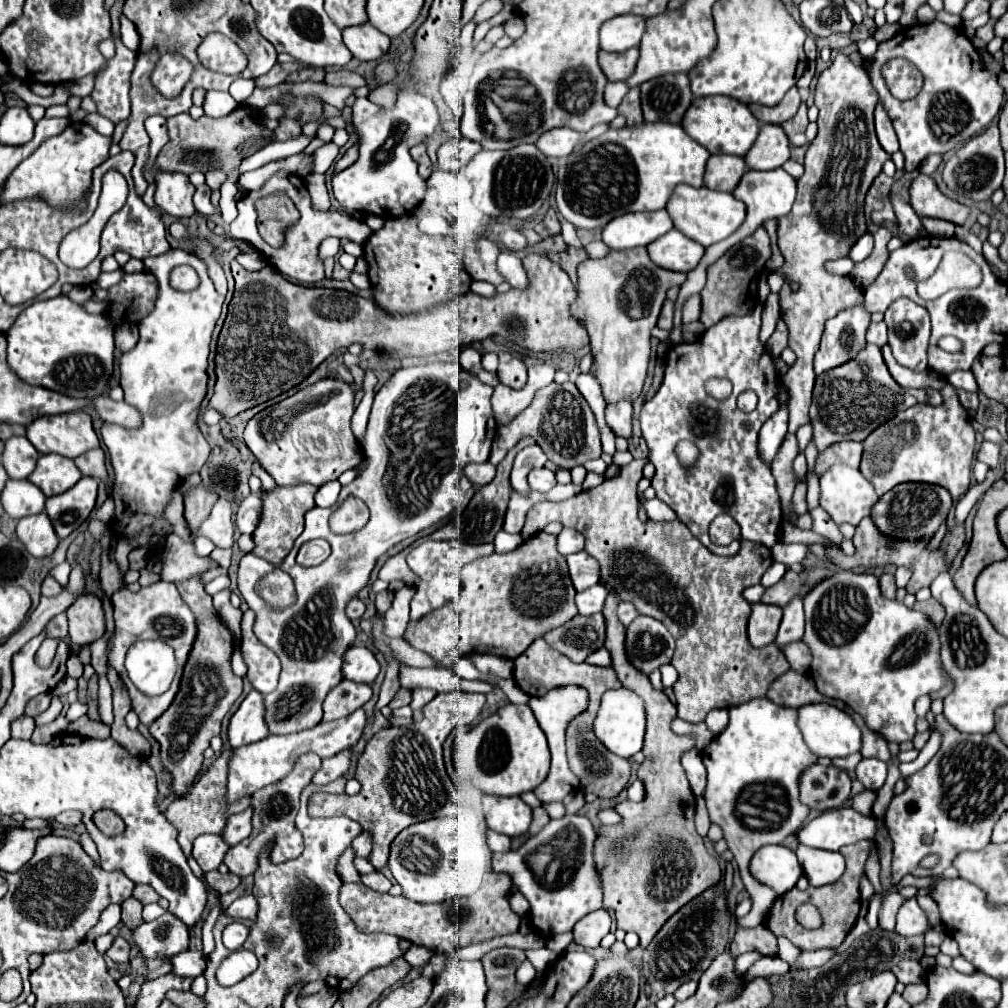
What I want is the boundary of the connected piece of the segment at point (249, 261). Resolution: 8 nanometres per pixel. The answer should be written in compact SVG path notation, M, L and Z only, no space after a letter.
M253 251L253 253L249 253L249 255L239 253L239 255L237 255L237 261L239 261L247 271L259 271L259 269L263 269L263 267L267 265L265 257L261 257L261 253L257 253L257 251Z

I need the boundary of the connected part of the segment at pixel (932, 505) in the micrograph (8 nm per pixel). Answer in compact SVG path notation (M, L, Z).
M901 483L887 491L877 505L873 507L871 517L875 519L875 525L881 533L885 533L891 539L899 541L921 541L921 539L931 539L943 521L947 519L947 513L953 505L953 499L947 489L939 485L929 485L929 483Z

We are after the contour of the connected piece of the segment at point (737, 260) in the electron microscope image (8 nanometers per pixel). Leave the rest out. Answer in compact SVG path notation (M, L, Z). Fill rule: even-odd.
M759 227L751 237L743 239L735 247L731 247L721 259L717 259L707 269L707 283L701 291L703 299L703 311L701 311L701 323L705 327L715 325L727 315L745 315L749 309L755 307L757 299L757 281L761 277L761 271L765 267L765 261L771 257L771 245L769 235L765 227Z

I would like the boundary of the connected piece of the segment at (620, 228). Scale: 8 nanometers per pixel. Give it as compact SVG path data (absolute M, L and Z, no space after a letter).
M667 209L625 213L615 217L603 229L603 241L611 249L633 249L653 243L657 237L673 229L673 221Z

